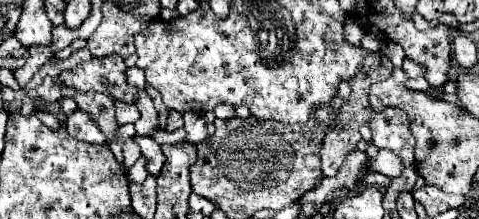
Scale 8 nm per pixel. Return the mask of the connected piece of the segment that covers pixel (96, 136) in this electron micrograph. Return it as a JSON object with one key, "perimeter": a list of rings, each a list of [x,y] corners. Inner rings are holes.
{"perimeter":[[[76,109],[74,113],[68,115],[66,129],[74,139],[80,139],[86,143],[96,143],[96,145],[106,143],[106,139],[102,139],[102,131],[98,131],[98,123],[94,123],[90,119],[90,115],[86,115],[86,111],[82,111],[82,109]]]}

